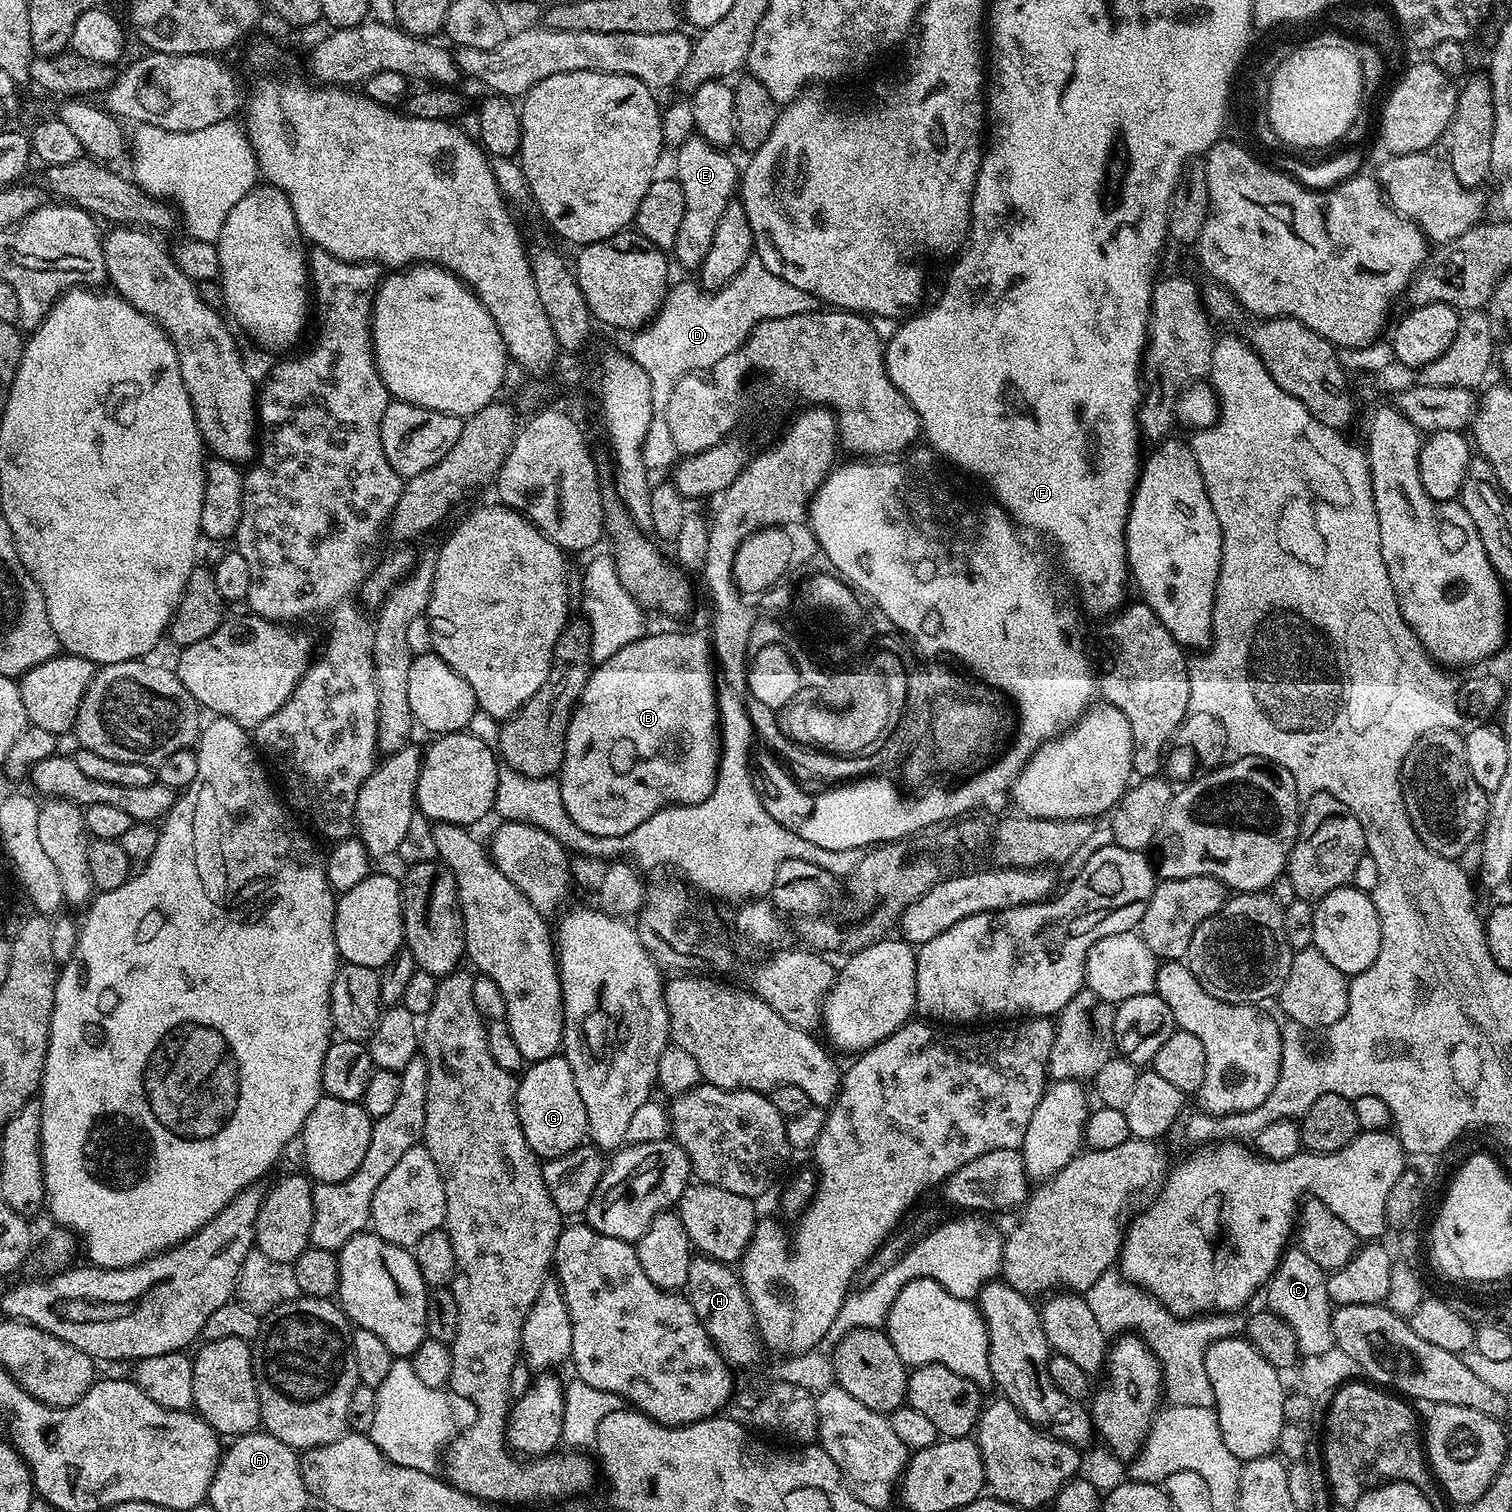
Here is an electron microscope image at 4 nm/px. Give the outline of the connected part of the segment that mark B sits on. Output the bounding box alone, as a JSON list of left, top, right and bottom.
[558,632,720,836]

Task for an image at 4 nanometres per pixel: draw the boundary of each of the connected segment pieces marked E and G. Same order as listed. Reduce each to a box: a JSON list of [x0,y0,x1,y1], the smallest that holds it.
[[671,134,738,269],[516,1054,588,1157]]

